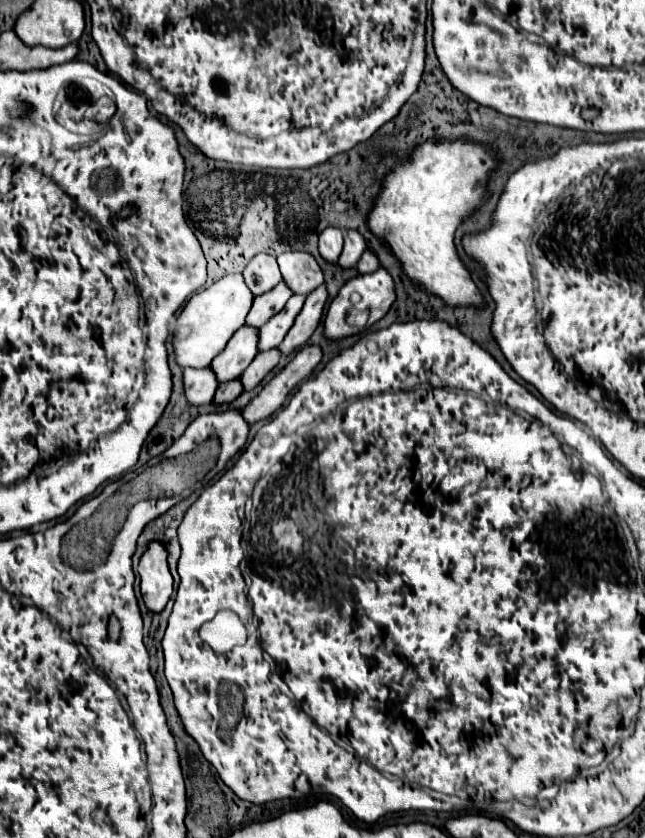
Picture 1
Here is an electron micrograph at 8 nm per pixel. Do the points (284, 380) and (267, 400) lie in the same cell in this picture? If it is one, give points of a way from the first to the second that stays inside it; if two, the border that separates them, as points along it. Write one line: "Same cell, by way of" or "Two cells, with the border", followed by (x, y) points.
Same cell, by way of (279, 384)

